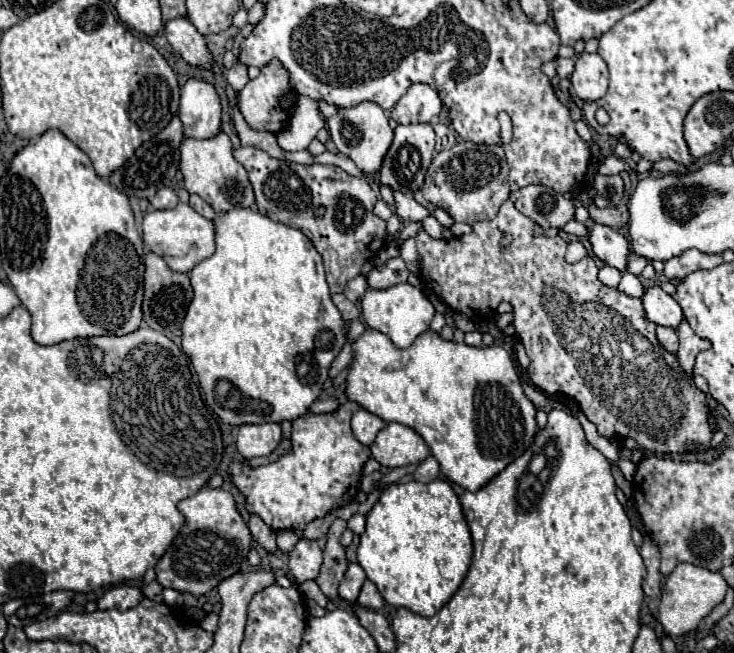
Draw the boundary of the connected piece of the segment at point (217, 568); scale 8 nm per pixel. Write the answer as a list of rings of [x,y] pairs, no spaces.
[[[204,486],[192,498],[186,498],[178,504],[178,510],[184,514],[186,524],[174,538],[172,546],[156,564],[156,580],[164,588],[174,588],[178,592],[206,594],[216,584],[248,566],[246,554],[252,548],[252,534],[234,506],[232,494],[216,488]]]

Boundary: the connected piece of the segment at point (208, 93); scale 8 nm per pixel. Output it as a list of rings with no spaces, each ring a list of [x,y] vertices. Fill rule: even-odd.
[[[190,78],[182,88],[178,116],[186,138],[208,140],[220,134],[220,100],[214,86],[200,78]]]

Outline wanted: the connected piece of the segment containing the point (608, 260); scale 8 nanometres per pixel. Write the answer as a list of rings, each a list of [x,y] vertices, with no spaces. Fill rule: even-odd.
[[[592,226],[590,228],[590,244],[594,254],[608,266],[626,272],[628,256],[630,256],[630,242],[624,234],[618,230],[612,230],[610,226]]]

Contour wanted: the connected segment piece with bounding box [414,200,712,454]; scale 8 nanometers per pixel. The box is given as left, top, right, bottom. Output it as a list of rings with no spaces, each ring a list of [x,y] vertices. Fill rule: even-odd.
[[[506,200],[494,220],[476,222],[470,234],[436,240],[426,230],[420,230],[414,236],[420,256],[420,274],[452,310],[462,312],[468,318],[479,313],[493,313],[502,300],[510,302],[514,308],[516,338],[524,344],[532,362],[528,376],[534,386],[546,394],[562,392],[574,398],[586,418],[598,426],[602,436],[632,436],[640,448],[654,454],[680,454],[706,446],[712,438],[706,418],[706,396],[688,376],[684,376],[682,368],[676,364],[676,356],[660,346],[656,340],[656,324],[646,318],[642,300],[604,286],[596,278],[598,268],[590,256],[576,264],[568,264],[564,260],[564,240],[560,236],[536,238],[532,228],[534,222],[518,212],[512,200]],[[504,232],[514,236],[508,248],[500,248]]]

